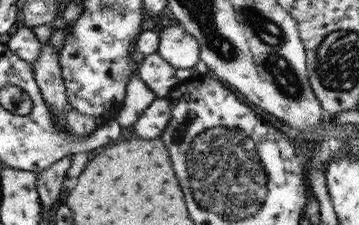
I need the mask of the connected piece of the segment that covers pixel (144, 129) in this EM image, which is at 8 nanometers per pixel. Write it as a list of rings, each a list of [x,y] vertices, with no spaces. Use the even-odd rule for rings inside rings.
[[[156,98],[133,124],[133,131],[143,139],[155,139],[170,124],[171,116],[170,101],[165,98]]]

